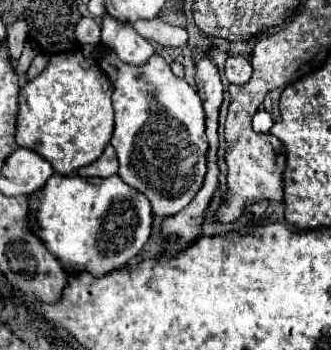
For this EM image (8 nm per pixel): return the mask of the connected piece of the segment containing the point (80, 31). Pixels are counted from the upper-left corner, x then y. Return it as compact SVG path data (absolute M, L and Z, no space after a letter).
M81 17L75 25L75 37L81 45L99 45L101 43L101 27L93 17Z

